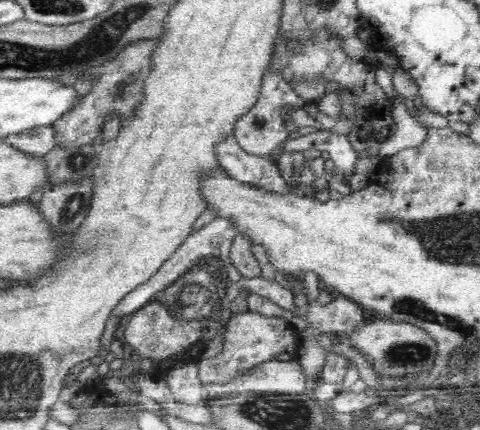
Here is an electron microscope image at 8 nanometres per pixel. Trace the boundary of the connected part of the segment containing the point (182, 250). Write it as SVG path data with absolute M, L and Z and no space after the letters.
M226 218L212 220L201 229L194 230L177 247L177 250L164 261L160 269L158 269L148 281L134 288L130 293L120 299L120 303L116 304L116 307L112 309L110 317L122 318L125 315L134 314L134 311L138 311L138 309L141 309L144 305L160 298L161 294L168 286L173 285L179 277L184 276L184 273L186 273L192 265L200 261L202 257L206 257L206 255L214 255L214 257L219 257L223 261L228 262L230 246L236 234L237 232L234 226Z

